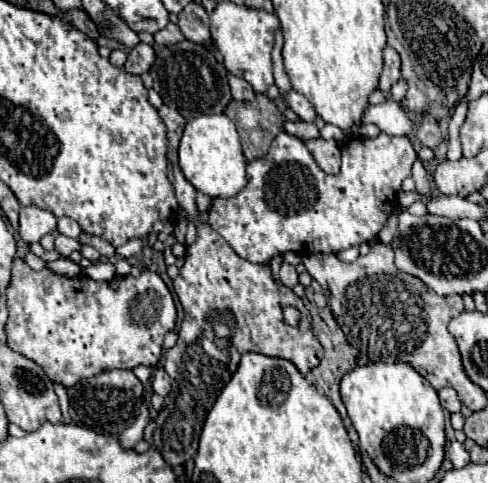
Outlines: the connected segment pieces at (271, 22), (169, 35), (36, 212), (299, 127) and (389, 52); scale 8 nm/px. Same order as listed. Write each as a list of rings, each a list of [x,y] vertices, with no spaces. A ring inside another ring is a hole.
[[[218,3],[210,13],[210,31],[218,51],[224,57],[224,65],[232,75],[244,77],[256,93],[266,93],[270,85],[274,85],[272,77],[272,47],[274,33],[280,29],[280,21],[276,15],[270,15],[262,9],[248,9],[236,3]]]
[[[168,23],[164,29],[160,29],[158,33],[154,33],[154,41],[158,45],[176,45],[180,43],[184,37],[180,33],[180,29],[174,23]]]
[[[28,205],[20,209],[20,237],[26,243],[36,243],[44,235],[56,231],[56,223],[56,215],[46,209],[40,209],[38,205]]]
[[[286,121],[286,123],[284,123],[284,129],[286,129],[290,135],[300,137],[300,139],[316,139],[316,137],[320,137],[320,129],[318,129],[314,123],[306,123],[306,121],[298,121],[298,123]]]
[[[386,47],[384,49],[384,71],[380,75],[378,89],[388,91],[398,79],[400,79],[400,55],[392,47]]]

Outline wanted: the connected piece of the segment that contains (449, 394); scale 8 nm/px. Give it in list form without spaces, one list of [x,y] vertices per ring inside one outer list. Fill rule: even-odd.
[[[440,389],[438,391],[438,397],[440,397],[440,405],[446,409],[446,411],[450,411],[450,413],[456,413],[456,411],[460,411],[460,407],[462,407],[462,403],[460,403],[460,399],[458,399],[458,395],[456,395],[456,391],[454,389]]]

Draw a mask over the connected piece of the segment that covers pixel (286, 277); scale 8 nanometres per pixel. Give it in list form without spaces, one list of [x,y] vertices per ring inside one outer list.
[[[282,263],[280,267],[280,281],[286,285],[286,287],[294,287],[298,283],[298,273],[296,273],[296,267],[290,265],[290,263]]]

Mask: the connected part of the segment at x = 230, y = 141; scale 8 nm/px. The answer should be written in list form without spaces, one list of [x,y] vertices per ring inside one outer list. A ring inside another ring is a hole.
[[[224,113],[220,115],[200,115],[190,119],[184,127],[184,135],[180,139],[180,169],[184,177],[202,193],[210,197],[234,197],[246,187],[246,157],[242,155],[240,137],[236,133],[234,121],[230,121]]]

